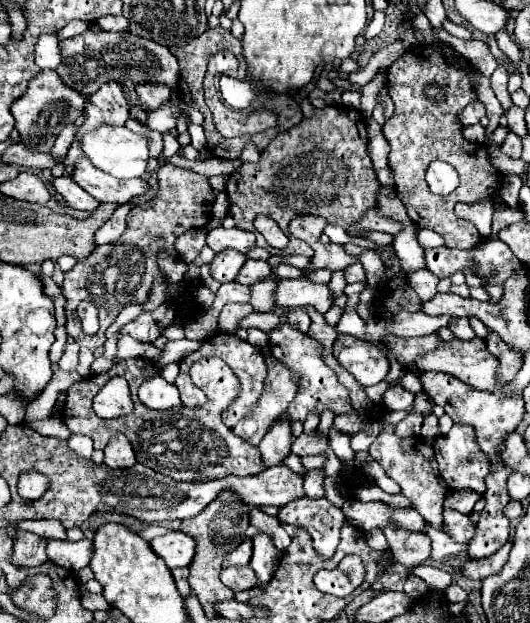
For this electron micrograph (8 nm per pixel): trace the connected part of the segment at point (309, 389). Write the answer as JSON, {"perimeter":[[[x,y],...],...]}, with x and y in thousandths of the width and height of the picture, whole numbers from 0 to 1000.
{"perimeter":[[[543,518],[540,522],[525,522],[521,528],[509,531],[509,554],[513,554],[513,570],[540,583],[543,589],[551,589],[555,596],[562,596],[570,605],[566,612],[566,624],[551,644],[551,650],[543,653],[543,666],[551,676],[574,676],[574,669],[585,660],[608,663],[611,657],[630,660],[634,666],[649,666],[657,660],[664,660],[660,650],[660,637],[657,637],[657,624],[638,612],[634,599],[611,583],[608,576],[608,554],[592,544],[585,544],[577,535],[566,535],[562,528],[551,528]]]}

